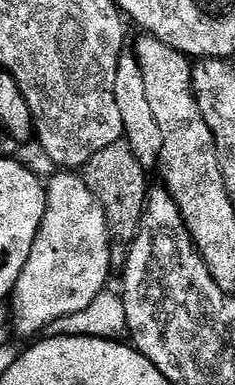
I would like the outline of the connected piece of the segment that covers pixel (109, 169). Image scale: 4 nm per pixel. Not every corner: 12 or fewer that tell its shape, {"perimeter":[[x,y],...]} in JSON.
{"perimeter":[[124,140],[83,166],[124,270],[151,188]]}

